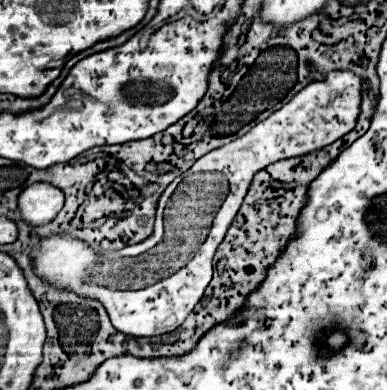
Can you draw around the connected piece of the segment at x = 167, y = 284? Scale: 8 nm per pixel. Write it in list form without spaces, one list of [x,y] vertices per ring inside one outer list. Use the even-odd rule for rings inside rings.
[[[333,70],[329,72],[325,82],[309,82],[281,110],[273,112],[269,118],[255,124],[245,136],[217,150],[211,150],[209,154],[201,156],[187,172],[177,176],[159,198],[155,230],[149,236],[149,240],[113,252],[95,252],[91,246],[87,246],[83,240],[71,234],[51,234],[41,238],[39,244],[35,244],[29,252],[33,272],[43,282],[51,284],[55,290],[75,292],[77,296],[101,302],[109,314],[111,324],[127,336],[151,338],[173,332],[193,312],[193,306],[201,300],[207,284],[211,282],[213,254],[225,238],[235,214],[239,212],[239,206],[249,190],[253,176],[269,164],[275,164],[285,158],[303,156],[313,150],[321,150],[349,134],[355,128],[361,112],[361,92],[363,78],[351,70]],[[145,244],[153,244],[153,250],[145,252]]]

